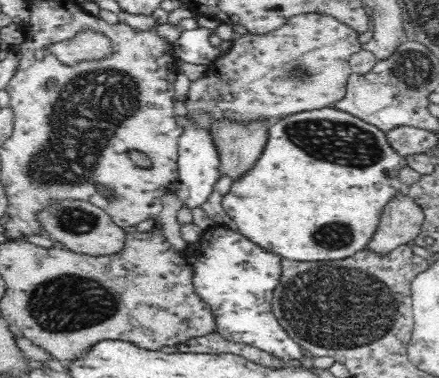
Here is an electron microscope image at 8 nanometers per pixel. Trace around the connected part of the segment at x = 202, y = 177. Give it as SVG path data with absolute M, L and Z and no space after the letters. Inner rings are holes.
M188 129L180 141L182 149L180 149L180 177L178 177L178 185L174 189L174 195L182 201L182 207L190 209L196 213L196 209L204 209L204 205L208 205L208 201L214 195L214 189L220 181L216 167L218 167L218 157L212 149L212 141L210 141L210 133L200 133L196 129Z

